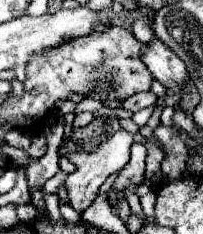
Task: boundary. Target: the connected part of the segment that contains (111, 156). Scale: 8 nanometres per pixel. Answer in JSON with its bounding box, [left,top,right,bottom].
[65,128,133,212]

